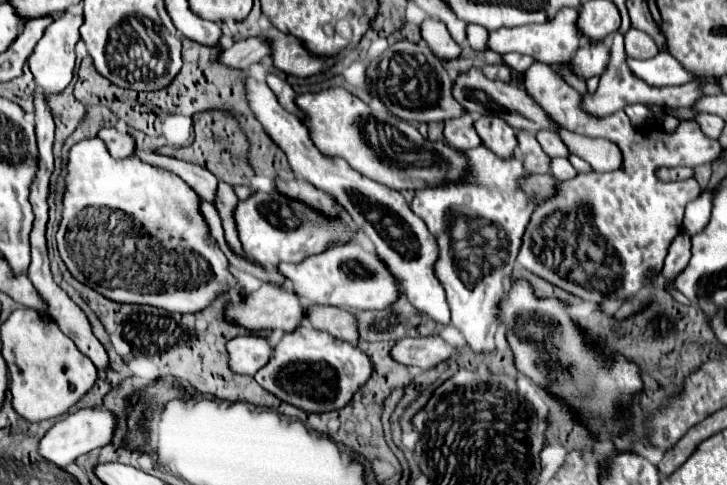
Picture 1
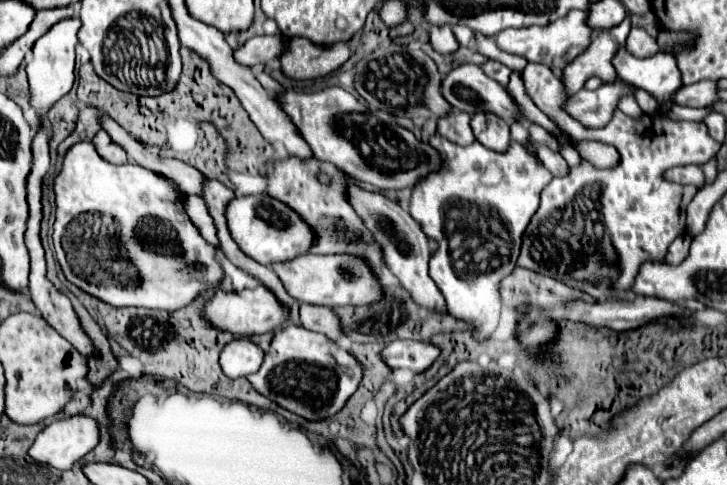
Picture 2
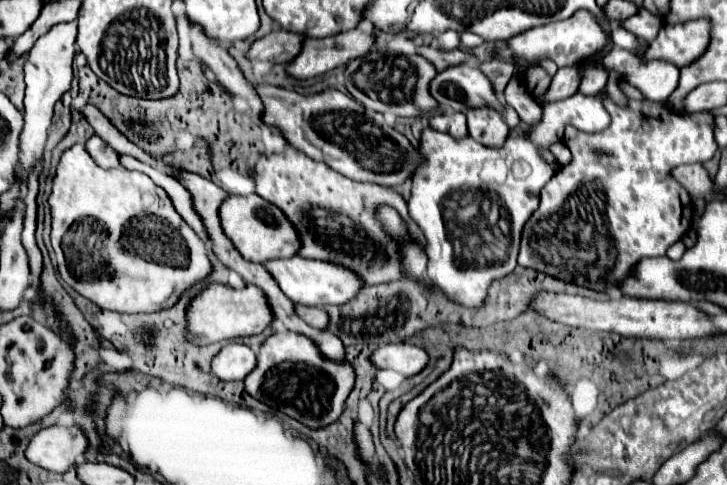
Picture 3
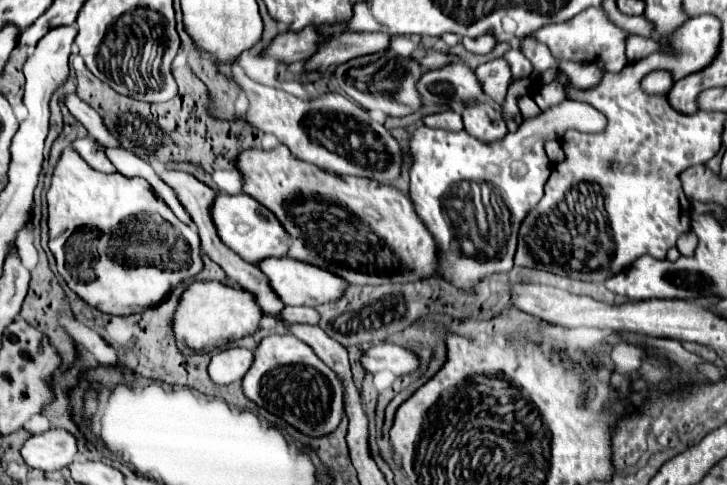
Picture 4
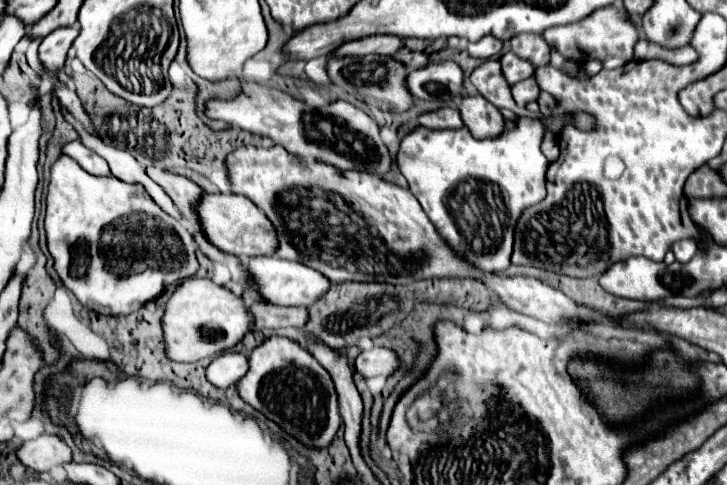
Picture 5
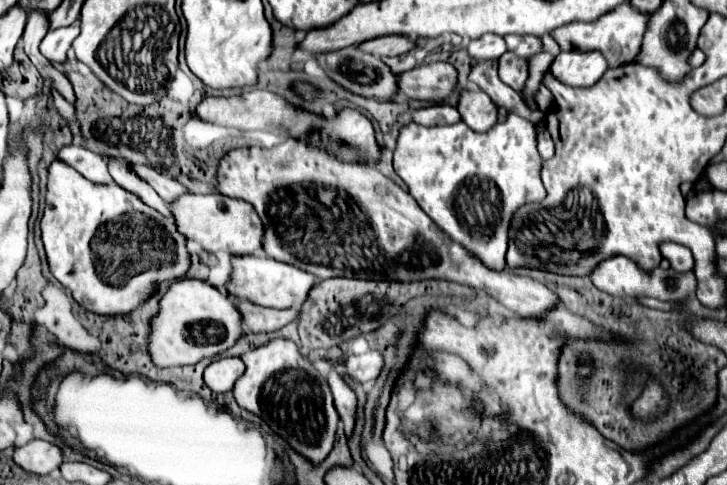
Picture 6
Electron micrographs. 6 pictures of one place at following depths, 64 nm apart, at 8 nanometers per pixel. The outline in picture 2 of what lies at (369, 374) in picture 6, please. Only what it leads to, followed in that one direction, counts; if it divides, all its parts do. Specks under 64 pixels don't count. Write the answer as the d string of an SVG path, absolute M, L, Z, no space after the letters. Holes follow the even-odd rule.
M394 340L394 342L386 344L386 348L380 352L380 358L392 370L406 368L412 372L424 372L438 358L438 354L440 354L440 350L426 342ZM418 346L424 346L424 348L418 350Z

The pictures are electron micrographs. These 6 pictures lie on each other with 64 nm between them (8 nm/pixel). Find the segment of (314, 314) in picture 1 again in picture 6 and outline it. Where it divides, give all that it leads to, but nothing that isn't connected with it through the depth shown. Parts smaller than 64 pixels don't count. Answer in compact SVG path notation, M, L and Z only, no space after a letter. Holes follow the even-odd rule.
M236 302L236 308L242 316L242 322L248 326L250 332L274 332L286 326L288 322L296 320L296 312L292 308L288 310L276 310L276 308L260 308L256 304L248 302Z

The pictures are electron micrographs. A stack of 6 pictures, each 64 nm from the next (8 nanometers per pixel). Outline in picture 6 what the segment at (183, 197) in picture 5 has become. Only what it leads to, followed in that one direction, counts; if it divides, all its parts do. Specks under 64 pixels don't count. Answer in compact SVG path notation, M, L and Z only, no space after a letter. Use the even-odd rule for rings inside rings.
M130 164L130 170L132 170L138 178L142 178L144 182L148 182L148 184L158 192L158 196L160 196L162 200L166 200L168 204L170 204L170 200L176 200L176 196L182 196L182 194L186 192L180 182L168 178L166 174L156 172L156 170L150 168L150 166Z

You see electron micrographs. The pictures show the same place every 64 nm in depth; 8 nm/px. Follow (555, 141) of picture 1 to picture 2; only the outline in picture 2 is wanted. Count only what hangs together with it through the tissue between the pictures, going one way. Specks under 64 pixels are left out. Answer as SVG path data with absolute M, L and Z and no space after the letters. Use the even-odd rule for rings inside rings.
M528 124L526 128L528 128L528 132L530 132L530 140L536 140L536 142L540 142L540 144L552 148L554 152L558 152L560 144L558 144L544 128L540 128L540 126L536 126L536 124Z

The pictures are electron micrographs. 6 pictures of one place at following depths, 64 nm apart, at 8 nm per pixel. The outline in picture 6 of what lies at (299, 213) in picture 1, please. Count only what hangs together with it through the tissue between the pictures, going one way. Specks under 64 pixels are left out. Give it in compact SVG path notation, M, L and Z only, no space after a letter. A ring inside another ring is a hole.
M216 192L212 194L184 194L176 198L170 204L170 212L176 224L176 230L186 238L194 240L202 246L202 250L216 254L216 252L228 252L234 256L244 254L256 254L262 250L260 236L262 236L262 224L256 216L254 208L250 204L244 204L242 200L228 200L226 196L220 196Z

